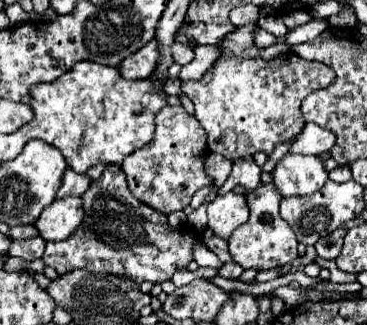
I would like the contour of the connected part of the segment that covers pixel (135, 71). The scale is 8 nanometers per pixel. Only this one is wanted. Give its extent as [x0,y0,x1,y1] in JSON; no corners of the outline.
[118,41,158,79]

